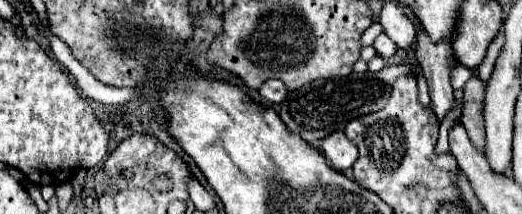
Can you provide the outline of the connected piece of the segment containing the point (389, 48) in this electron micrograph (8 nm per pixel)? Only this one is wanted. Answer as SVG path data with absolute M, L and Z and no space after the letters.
M383 32L383 34L379 34L379 36L375 38L373 48L377 50L377 54L381 54L381 56L385 56L385 58L393 56L393 54L395 54L395 50L397 50L397 46L391 42L391 38L387 38L387 34L385 34L385 32Z

